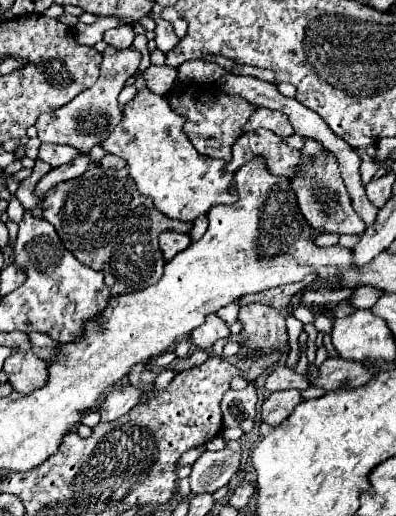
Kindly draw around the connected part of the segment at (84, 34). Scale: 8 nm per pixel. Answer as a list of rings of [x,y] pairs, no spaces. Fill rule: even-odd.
[[[101,17],[99,21],[95,21],[95,23],[91,23],[91,25],[77,23],[73,31],[75,31],[75,37],[77,37],[79,43],[83,43],[83,45],[95,45],[99,39],[103,39],[103,33],[105,33],[107,29],[123,24],[122,21],[117,21],[117,19],[113,19],[113,17]]]

